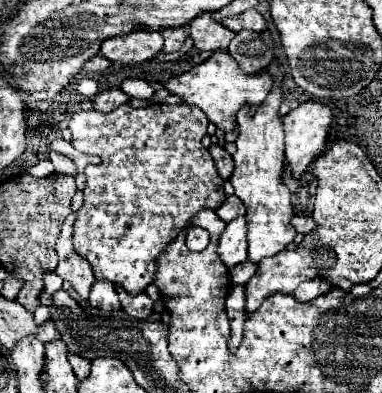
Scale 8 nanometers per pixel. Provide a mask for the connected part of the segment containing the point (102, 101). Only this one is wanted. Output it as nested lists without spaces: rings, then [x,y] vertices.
[[[118,86],[108,88],[94,96],[94,108],[100,112],[110,112],[122,104],[128,104],[128,102],[130,102],[130,96],[126,92],[122,92]]]

